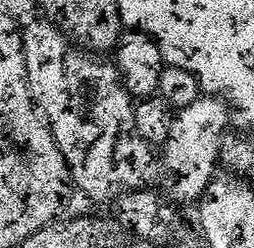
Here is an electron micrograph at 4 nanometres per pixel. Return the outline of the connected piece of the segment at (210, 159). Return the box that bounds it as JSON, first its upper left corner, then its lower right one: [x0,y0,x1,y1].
[160,96,232,202]

